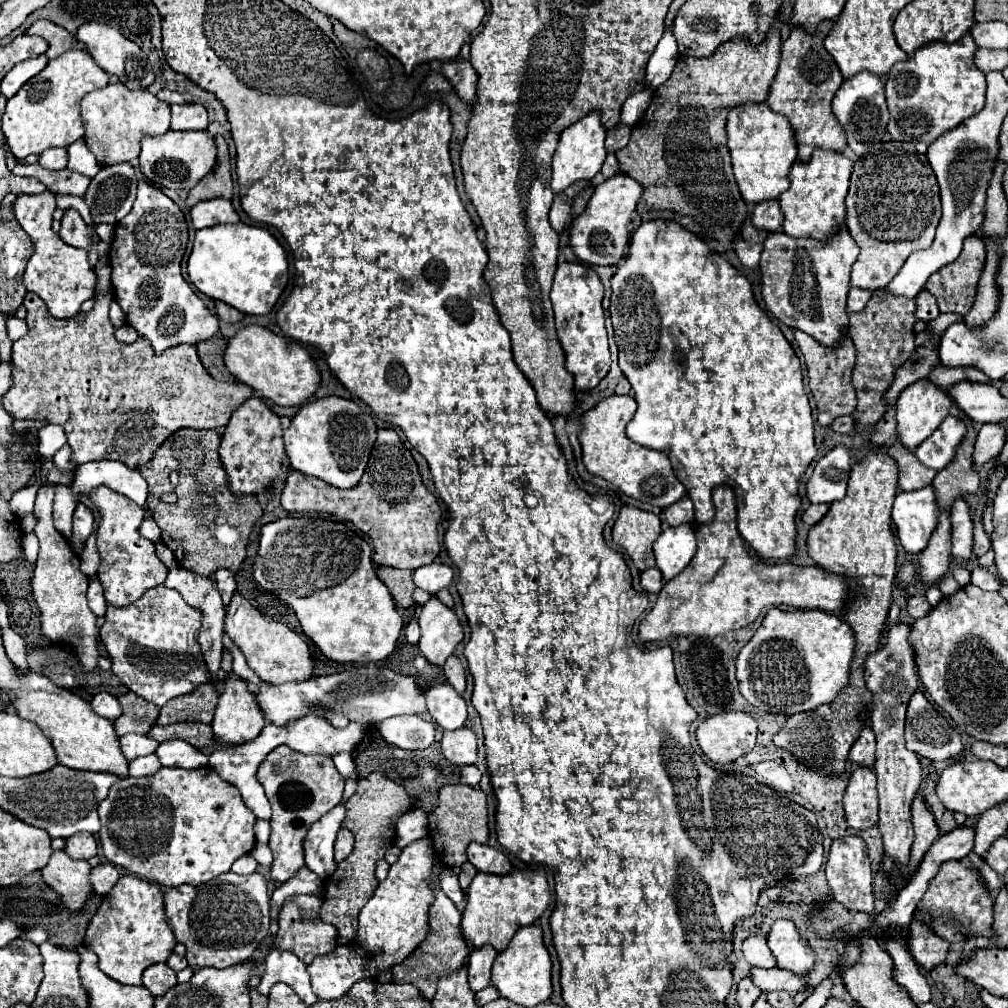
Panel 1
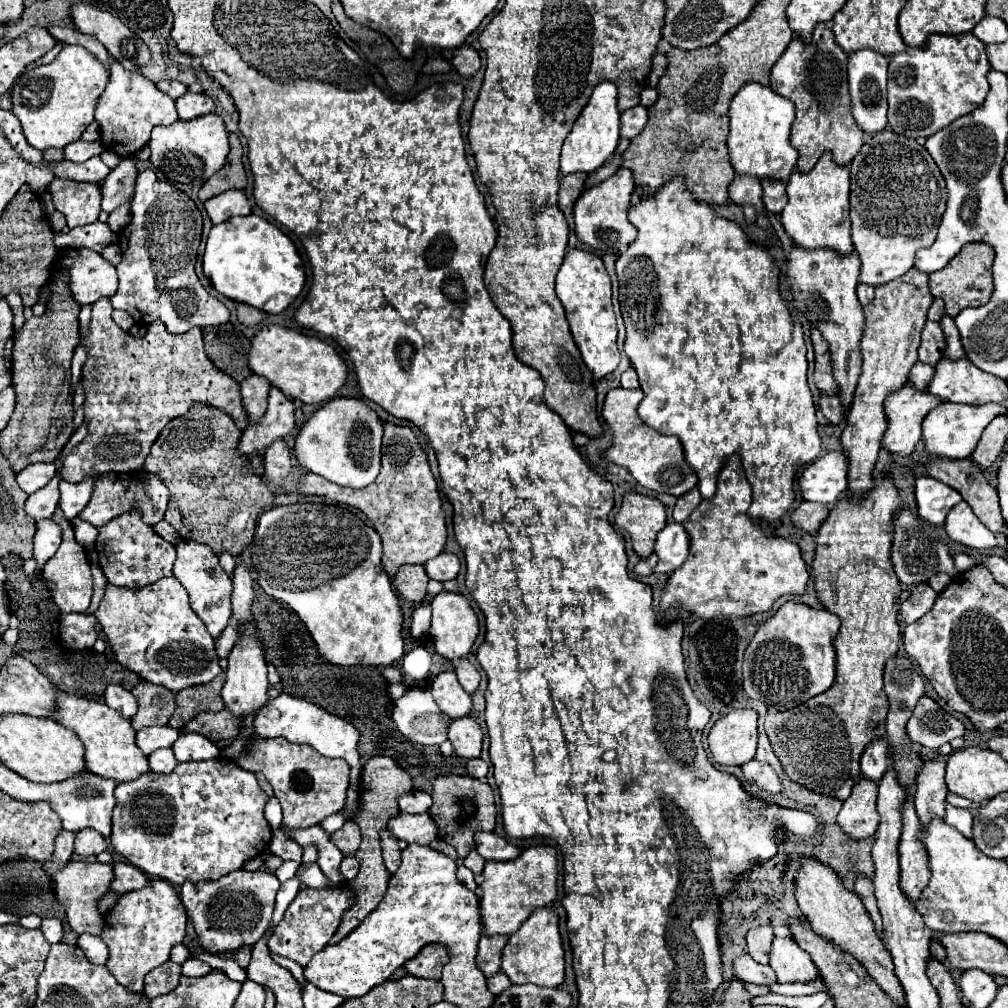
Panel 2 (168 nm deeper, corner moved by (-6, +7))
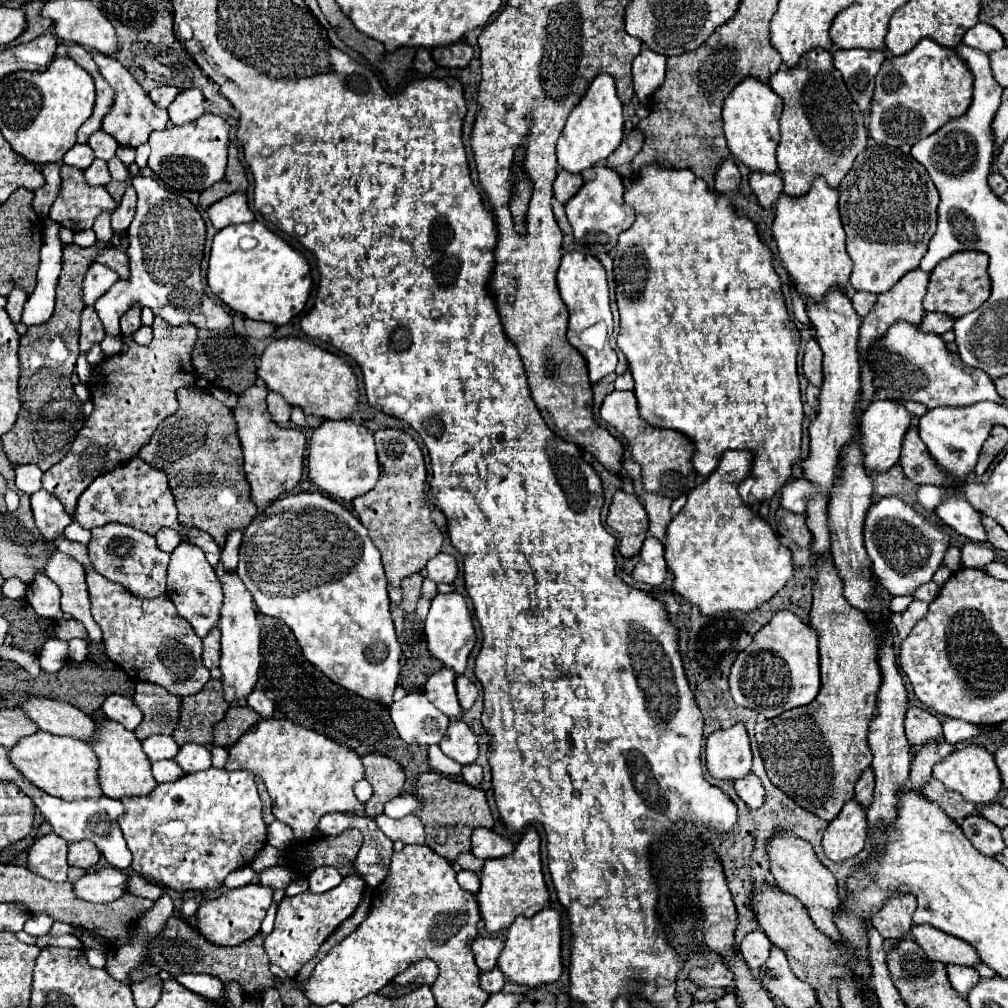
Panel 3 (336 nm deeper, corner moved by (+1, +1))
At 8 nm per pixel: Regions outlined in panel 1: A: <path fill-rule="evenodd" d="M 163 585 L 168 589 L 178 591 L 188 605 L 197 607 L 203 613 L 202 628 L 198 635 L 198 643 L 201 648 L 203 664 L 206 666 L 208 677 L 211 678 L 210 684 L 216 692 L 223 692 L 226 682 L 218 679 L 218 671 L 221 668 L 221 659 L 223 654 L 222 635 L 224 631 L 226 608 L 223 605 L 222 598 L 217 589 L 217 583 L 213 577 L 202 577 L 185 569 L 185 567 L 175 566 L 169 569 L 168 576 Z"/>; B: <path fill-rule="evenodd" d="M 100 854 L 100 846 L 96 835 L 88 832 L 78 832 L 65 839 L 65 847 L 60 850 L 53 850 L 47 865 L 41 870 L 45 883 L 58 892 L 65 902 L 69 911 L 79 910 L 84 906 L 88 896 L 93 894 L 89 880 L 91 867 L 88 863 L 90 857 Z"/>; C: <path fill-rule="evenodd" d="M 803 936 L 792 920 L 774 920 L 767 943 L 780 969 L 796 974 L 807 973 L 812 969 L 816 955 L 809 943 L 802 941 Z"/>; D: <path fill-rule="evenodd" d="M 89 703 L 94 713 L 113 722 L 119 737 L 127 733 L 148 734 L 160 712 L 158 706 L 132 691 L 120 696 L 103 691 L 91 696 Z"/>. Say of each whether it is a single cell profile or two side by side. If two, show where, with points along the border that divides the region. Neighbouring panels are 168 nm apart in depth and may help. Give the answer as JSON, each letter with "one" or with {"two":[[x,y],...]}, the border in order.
{"A":"one","B":{"two":[[63,850],[76,859],[87,860]]},"C":"one","D":{"two":[[117,696],[121,713],[113,722]]}}

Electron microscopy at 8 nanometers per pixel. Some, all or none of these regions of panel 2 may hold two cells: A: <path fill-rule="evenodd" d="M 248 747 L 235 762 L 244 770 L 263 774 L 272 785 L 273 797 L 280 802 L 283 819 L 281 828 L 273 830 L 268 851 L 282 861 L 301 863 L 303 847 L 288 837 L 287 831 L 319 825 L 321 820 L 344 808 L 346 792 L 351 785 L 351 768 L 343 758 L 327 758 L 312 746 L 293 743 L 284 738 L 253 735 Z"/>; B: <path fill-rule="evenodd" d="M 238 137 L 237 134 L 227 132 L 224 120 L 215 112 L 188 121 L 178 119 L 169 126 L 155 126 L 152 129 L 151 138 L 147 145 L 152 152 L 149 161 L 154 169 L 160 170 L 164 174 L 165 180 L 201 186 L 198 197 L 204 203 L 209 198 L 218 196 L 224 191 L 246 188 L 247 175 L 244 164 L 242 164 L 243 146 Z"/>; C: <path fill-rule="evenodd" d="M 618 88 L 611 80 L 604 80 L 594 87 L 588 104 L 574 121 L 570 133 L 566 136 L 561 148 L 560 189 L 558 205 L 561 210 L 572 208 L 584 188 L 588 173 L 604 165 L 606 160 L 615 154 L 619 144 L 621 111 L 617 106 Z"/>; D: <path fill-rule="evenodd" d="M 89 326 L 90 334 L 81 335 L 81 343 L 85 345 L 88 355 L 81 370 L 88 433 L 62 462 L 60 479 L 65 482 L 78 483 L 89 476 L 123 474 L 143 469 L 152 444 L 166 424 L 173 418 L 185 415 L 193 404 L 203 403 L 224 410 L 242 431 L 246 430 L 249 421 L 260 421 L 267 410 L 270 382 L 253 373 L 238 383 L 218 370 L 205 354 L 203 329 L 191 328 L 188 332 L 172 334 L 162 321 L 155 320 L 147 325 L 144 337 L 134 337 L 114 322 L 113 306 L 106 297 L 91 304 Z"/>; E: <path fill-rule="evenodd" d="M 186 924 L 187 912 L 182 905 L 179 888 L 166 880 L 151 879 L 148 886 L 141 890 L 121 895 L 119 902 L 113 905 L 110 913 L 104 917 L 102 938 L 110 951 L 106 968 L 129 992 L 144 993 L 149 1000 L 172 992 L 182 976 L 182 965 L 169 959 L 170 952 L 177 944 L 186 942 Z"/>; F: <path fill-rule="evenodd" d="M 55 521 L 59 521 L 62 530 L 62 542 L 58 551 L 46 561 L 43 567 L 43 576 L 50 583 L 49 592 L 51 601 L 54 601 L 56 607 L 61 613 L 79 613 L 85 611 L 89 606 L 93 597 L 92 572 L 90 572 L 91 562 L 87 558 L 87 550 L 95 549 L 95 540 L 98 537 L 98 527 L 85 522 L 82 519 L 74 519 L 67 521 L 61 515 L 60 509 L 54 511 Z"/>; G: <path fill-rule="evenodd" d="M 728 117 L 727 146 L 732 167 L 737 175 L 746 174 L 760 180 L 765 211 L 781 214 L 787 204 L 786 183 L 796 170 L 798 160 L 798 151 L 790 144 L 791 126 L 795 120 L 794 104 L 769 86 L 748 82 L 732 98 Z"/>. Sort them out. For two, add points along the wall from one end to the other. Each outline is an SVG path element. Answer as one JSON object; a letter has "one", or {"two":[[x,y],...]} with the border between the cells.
{"A":"one","B":{"two":[[229,134],[229,150],[226,161],[202,186]]},"C":{"two":[[587,173],[585,171],[576,171],[560,176]]},"D":{"two":[[239,383],[241,406],[248,421]]},"E":{"two":[[168,959],[154,967],[143,978],[143,992]]},"F":{"two":[[71,521],[74,537],[87,549]]},"G":{"two":[[760,180],[764,177],[771,177],[781,179],[785,183]]}}

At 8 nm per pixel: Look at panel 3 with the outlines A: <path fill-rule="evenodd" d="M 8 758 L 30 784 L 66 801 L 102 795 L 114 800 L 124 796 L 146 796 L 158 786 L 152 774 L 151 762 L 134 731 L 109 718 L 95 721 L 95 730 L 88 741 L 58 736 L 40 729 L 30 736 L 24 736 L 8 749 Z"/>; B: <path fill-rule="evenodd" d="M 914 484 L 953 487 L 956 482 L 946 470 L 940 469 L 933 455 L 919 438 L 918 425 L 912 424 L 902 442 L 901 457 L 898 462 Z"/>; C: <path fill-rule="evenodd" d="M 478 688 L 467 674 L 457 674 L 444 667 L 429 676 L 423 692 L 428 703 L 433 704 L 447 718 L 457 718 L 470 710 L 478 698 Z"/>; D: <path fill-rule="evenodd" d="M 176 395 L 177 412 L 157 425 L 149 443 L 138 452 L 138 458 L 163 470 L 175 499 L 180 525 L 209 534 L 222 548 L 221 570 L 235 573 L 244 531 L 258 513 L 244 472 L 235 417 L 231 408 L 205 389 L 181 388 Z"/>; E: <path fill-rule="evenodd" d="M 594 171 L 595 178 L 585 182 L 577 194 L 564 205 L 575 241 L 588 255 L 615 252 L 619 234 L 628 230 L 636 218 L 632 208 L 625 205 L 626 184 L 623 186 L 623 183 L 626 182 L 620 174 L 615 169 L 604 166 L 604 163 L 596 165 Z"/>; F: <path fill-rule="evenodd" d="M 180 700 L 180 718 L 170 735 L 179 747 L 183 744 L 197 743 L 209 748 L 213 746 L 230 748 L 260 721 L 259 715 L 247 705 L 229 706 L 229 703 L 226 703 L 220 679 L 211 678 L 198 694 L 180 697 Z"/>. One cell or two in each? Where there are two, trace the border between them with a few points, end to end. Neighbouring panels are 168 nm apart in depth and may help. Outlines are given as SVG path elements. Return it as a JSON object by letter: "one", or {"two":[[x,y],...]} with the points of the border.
{"A":{"two":[[87,741],[86,743],[96,756],[98,762],[96,777],[98,786],[103,794]]},"B":"one","C":{"two":[[457,674],[454,680],[455,693],[460,708],[463,711]]},"D":{"two":[[243,531],[241,529],[232,529],[227,534],[222,548]]},"E":"one","F":{"two":[[230,706],[212,727],[210,746]]}}

